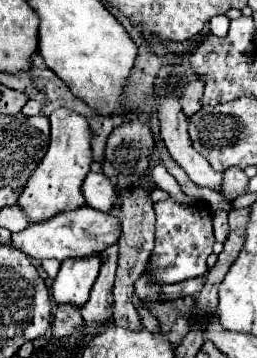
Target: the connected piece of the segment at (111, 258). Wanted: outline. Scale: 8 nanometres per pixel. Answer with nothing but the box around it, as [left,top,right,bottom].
[81,243,119,327]

